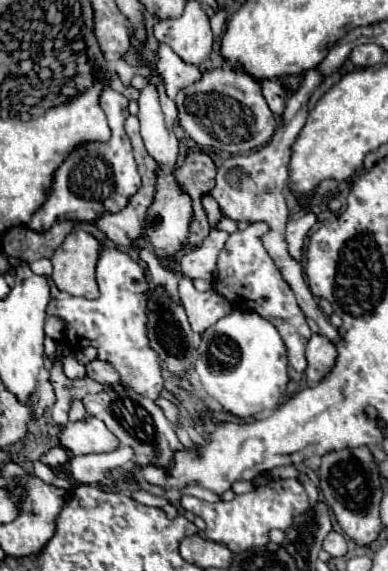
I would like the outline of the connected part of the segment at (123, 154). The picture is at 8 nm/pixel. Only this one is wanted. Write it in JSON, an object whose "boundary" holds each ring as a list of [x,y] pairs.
{"boundary":[[[108,84],[100,94],[100,108],[108,116],[112,136],[108,142],[86,142],[68,154],[68,158],[54,172],[52,186],[46,192],[46,202],[34,212],[30,228],[36,232],[48,230],[58,218],[90,220],[94,222],[102,212],[118,212],[140,188],[140,174],[132,156],[130,138],[124,130],[128,114],[128,98],[112,90]]]}

